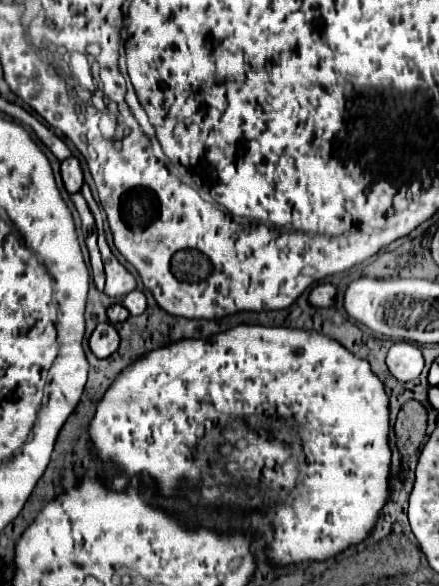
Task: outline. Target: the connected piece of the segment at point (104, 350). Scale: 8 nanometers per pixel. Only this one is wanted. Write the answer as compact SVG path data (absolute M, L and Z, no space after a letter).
M97 324L89 338L89 348L97 358L109 358L119 348L119 334L113 328L113 324Z

